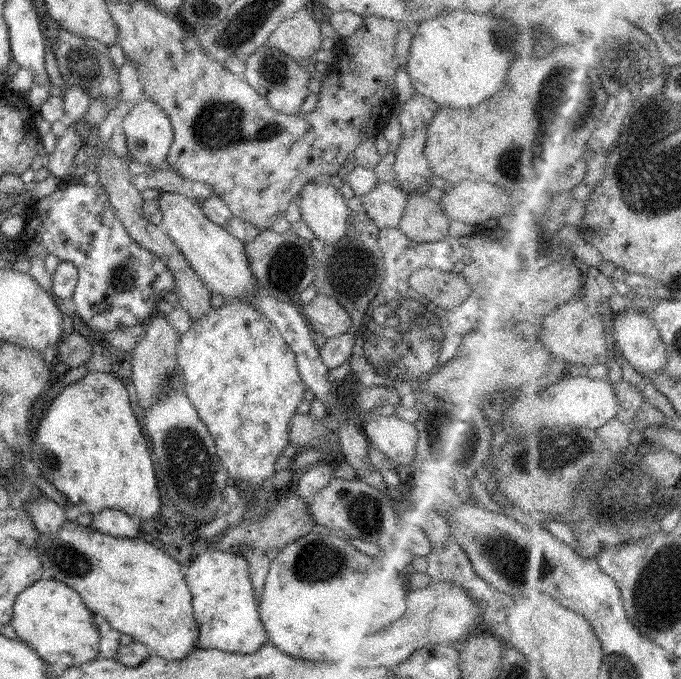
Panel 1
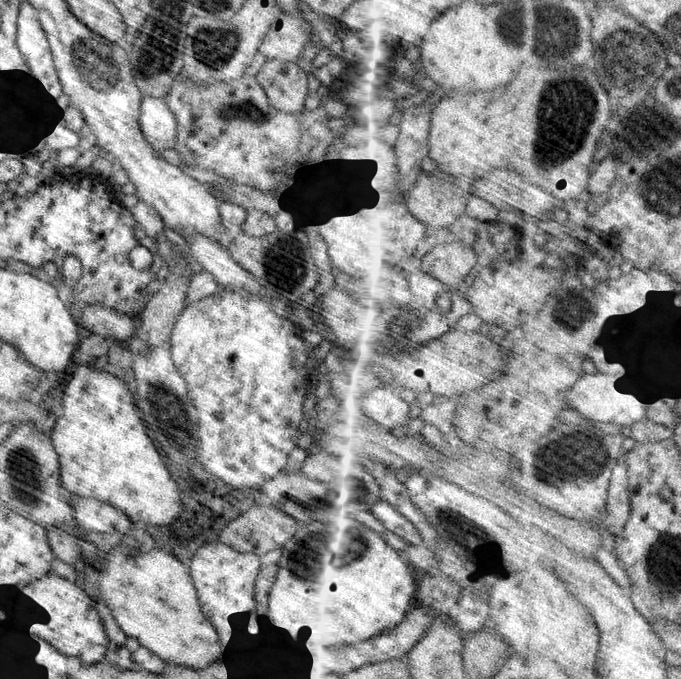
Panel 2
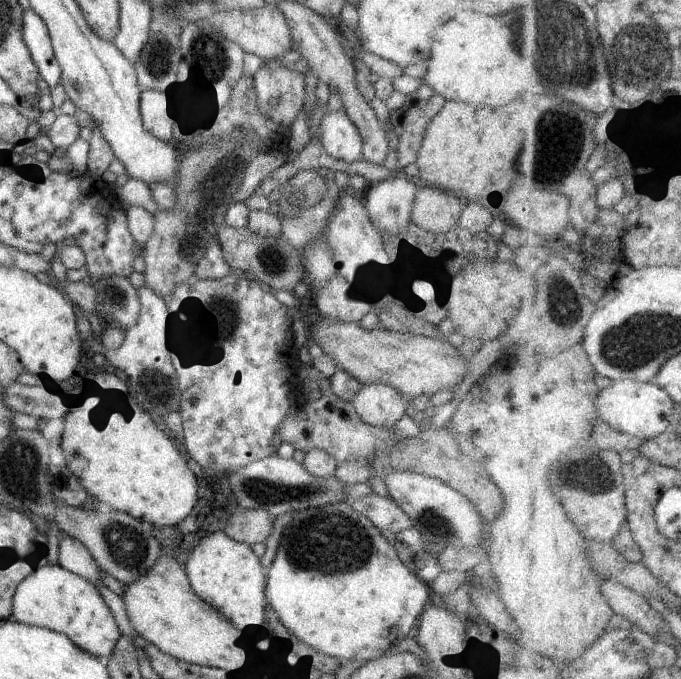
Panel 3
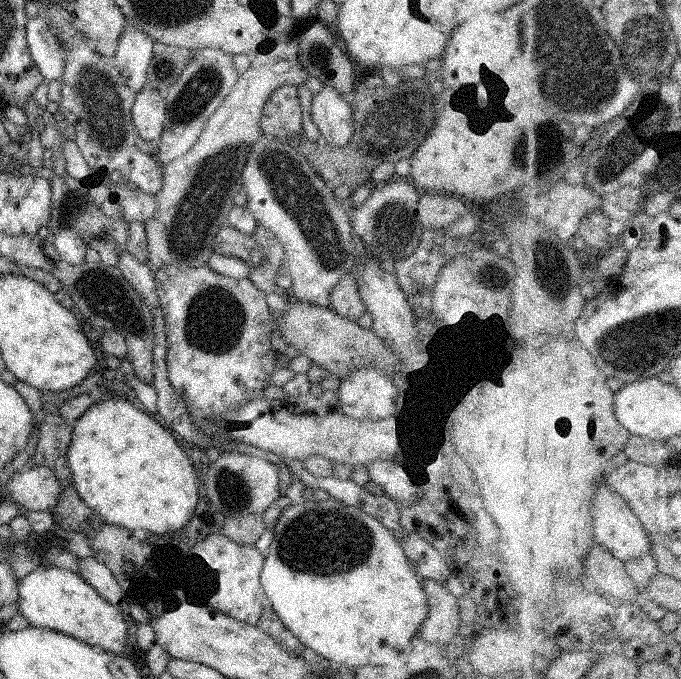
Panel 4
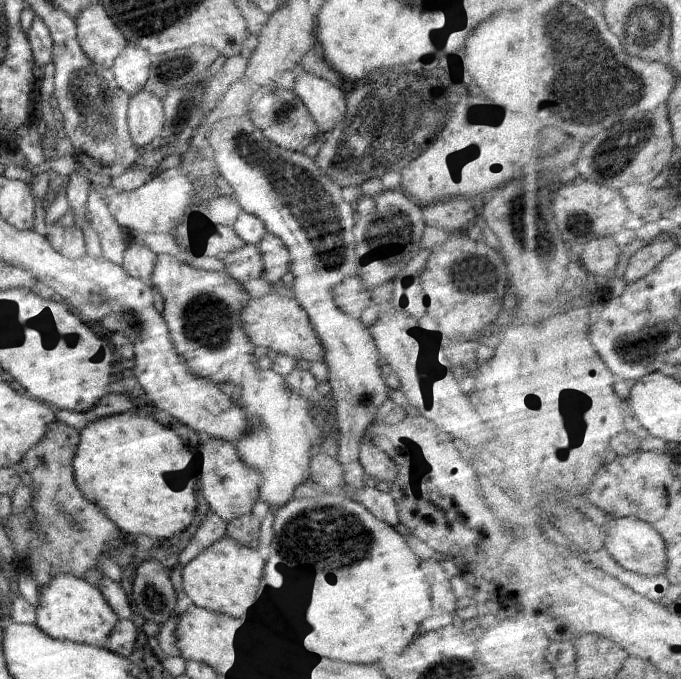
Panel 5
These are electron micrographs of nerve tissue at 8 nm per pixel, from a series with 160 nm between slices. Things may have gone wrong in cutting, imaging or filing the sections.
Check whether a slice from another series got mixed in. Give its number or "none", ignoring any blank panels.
none

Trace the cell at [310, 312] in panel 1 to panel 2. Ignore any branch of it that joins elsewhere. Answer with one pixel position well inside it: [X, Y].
[336, 311]

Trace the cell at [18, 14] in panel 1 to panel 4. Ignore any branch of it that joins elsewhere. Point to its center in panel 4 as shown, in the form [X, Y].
[47, 52]

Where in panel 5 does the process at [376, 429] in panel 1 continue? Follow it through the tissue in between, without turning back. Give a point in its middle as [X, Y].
[296, 202]

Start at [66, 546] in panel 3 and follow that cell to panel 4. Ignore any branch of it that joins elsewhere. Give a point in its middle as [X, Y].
[95, 573]

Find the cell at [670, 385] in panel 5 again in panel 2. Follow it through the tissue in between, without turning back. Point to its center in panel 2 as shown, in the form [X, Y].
[599, 398]

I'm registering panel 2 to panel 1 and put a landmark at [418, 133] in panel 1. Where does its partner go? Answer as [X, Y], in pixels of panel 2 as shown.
[421, 118]

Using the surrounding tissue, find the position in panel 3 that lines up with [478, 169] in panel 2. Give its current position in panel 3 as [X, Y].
[478, 176]

